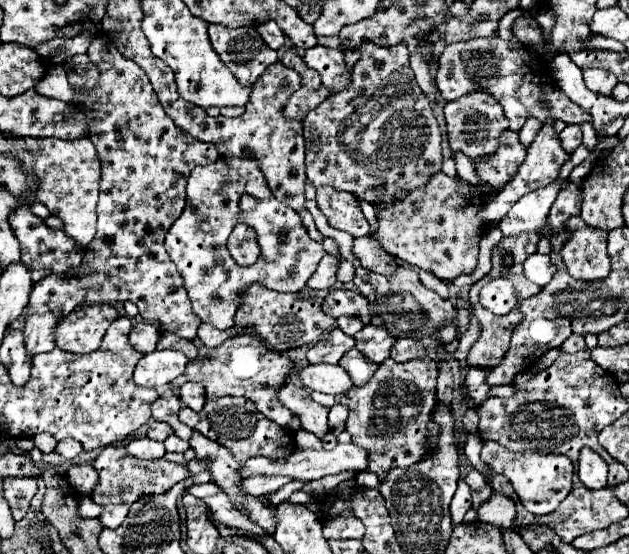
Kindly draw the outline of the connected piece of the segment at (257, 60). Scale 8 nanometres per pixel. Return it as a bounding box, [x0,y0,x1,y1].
[208,24,278,86]

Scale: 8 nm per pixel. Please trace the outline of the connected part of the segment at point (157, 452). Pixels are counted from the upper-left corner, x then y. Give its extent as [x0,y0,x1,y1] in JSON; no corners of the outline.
[124,436,166,458]

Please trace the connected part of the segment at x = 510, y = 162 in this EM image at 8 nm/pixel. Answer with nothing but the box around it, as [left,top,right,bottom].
[474,130,526,192]

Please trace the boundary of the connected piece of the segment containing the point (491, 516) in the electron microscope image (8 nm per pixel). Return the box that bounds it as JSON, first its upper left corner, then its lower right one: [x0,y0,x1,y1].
[478,492,516,530]

